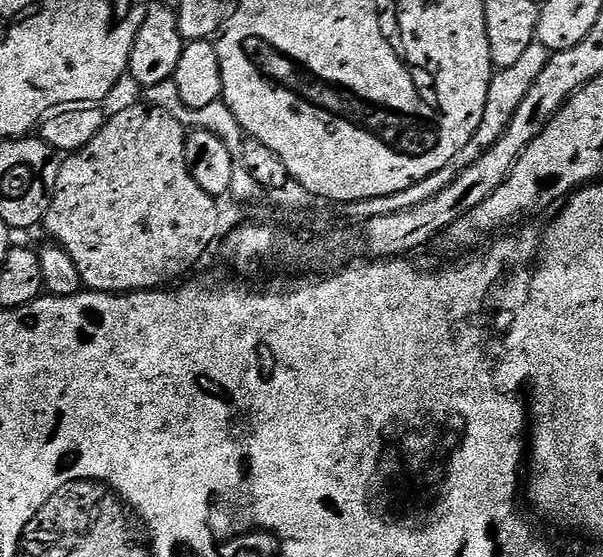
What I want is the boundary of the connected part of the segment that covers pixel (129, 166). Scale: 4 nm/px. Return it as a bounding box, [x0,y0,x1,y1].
[42,105,222,293]

